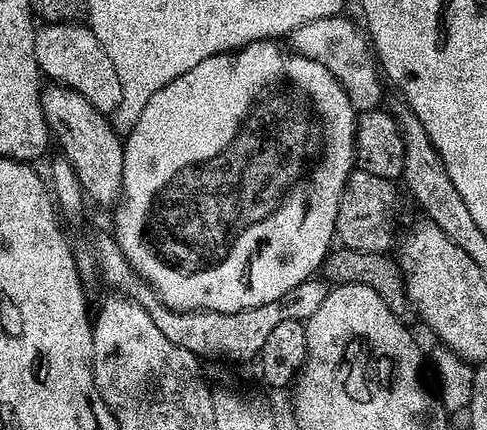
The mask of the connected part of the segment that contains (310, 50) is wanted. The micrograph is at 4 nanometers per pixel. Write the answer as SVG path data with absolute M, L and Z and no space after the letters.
M346 16L312 20L312 24L300 24L300 28L289 35L288 42L295 54L303 54L308 60L316 60L332 76L336 76L336 80L348 92L355 111L376 110L383 105L384 78L371 43L359 23L357 26L356 23L349 22Z

